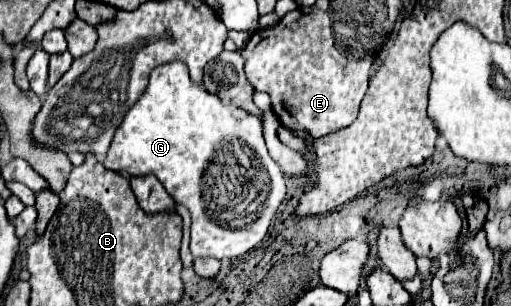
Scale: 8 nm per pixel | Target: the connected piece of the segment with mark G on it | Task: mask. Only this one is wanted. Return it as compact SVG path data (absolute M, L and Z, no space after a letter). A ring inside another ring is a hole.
M170 62L152 70L146 92L136 106L130 108L130 114L126 114L122 126L114 134L104 166L130 176L154 174L166 186L168 194L190 210L190 252L194 258L238 258L258 246L286 196L284 174L268 154L260 120L234 104L224 106L220 98L208 94L202 84L192 82L184 62ZM212 164L218 164L218 172L208 172Z

